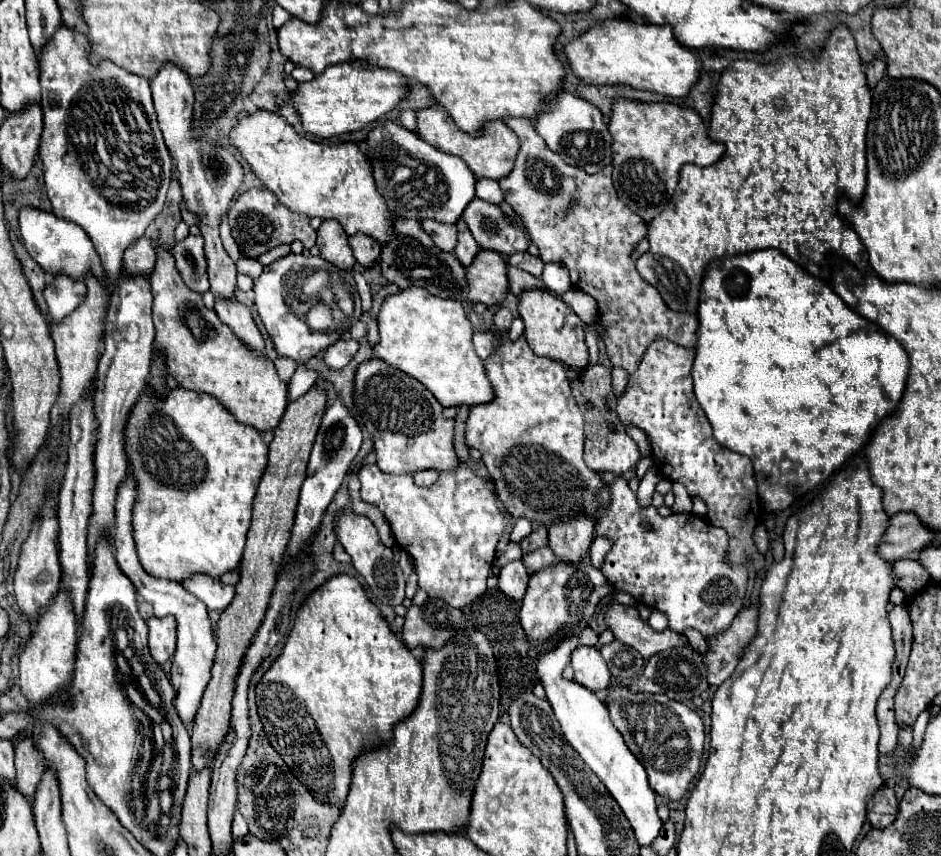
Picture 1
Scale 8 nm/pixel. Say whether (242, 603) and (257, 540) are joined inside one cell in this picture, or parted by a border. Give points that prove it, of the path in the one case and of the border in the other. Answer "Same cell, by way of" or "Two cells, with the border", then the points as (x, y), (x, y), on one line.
Same cell, by way of (250, 572)

